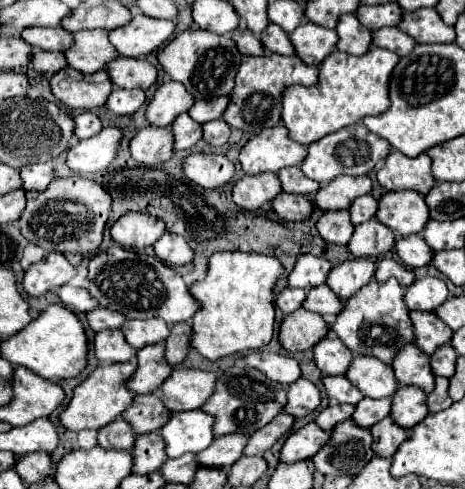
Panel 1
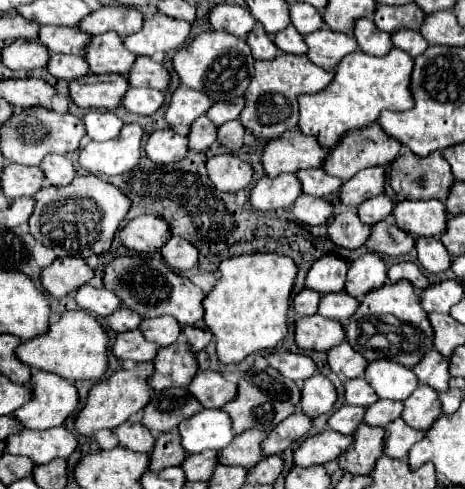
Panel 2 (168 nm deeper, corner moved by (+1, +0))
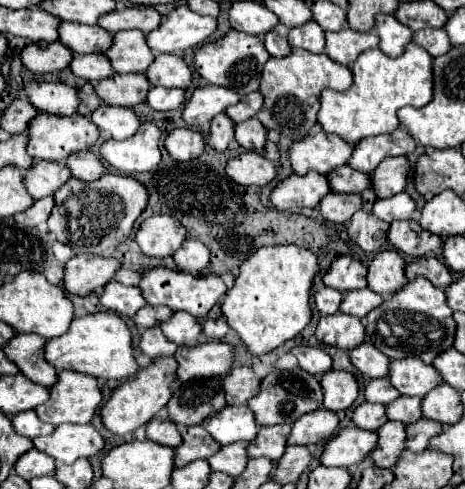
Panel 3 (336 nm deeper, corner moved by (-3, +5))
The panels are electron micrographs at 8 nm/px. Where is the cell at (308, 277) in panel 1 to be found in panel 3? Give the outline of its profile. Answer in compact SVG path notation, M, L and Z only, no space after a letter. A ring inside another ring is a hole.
M338 256L330 264L322 280L328 288L340 290L340 292L364 288L366 286L366 266L352 256Z

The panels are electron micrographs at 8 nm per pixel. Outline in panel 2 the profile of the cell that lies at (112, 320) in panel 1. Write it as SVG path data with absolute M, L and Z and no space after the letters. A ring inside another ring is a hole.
M118 309L116 313L112 313L110 317L108 317L108 327L110 329L114 329L114 331L118 331L118 333L122 333L122 331L132 331L132 329L136 329L138 325L140 325L140 315L136 315L134 311L130 311L130 309Z

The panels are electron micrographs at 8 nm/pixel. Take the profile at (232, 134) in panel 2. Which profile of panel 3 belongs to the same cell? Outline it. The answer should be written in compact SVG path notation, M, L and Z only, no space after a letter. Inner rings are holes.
M244 120L240 124L234 126L234 136L236 142L244 148L244 150L254 150L254 152L264 152L264 142L266 142L266 128L256 120Z

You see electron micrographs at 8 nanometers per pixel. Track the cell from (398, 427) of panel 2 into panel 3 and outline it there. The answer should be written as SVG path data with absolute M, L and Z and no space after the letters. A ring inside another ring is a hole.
M422 418L420 422L414 422L414 424L406 426L406 432L408 432L408 438L412 438L412 436L430 438L430 436L438 434L442 428L444 428L444 424L440 424L440 422L432 422L432 420Z

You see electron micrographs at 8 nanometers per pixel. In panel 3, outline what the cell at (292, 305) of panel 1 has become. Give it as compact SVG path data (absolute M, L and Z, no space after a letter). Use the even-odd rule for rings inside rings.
M322 288L314 294L314 304L320 314L334 314L338 312L338 304L342 302L342 292L334 288Z

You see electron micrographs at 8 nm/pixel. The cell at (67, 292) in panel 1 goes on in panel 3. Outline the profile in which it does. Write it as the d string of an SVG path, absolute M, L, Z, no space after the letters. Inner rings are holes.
M108 282L98 298L106 310L118 312L122 316L132 316L146 304L136 286L124 286L120 282Z

